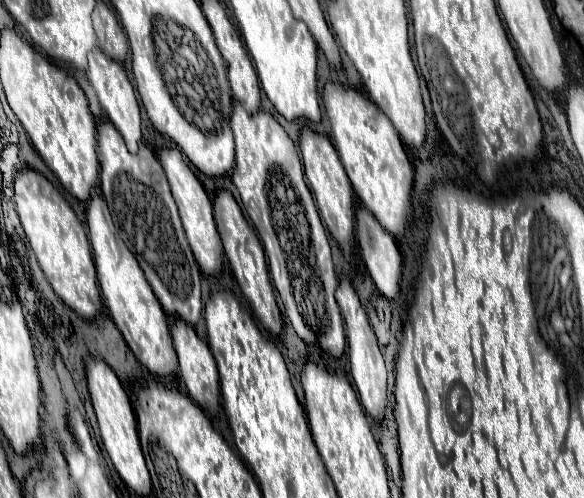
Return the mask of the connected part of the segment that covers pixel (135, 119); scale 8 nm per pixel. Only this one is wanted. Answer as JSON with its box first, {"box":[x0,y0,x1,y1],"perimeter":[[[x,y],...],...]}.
{"box":[87,48,141,154],"perimeter":[[[95,48],[91,52],[91,58],[89,58],[87,78],[97,92],[99,104],[105,110],[107,118],[113,122],[113,126],[123,136],[123,140],[127,144],[127,150],[131,150],[131,154],[135,154],[137,146],[139,146],[139,140],[141,140],[141,114],[139,114],[139,104],[137,104],[137,98],[135,98],[135,90],[133,90],[127,74],[123,70],[123,66],[117,64],[115,60],[109,60],[99,48]]]}

